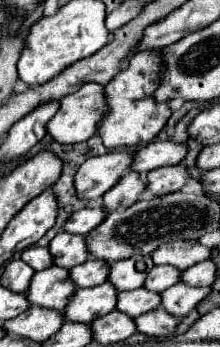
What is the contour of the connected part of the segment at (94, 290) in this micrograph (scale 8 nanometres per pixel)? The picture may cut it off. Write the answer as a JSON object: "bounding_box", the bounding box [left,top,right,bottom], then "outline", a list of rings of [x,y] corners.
{"bounding_box":[62,285,118,323],"outline":[[[96,285],[88,289],[76,289],[74,295],[70,297],[68,305],[64,307],[62,315],[68,321],[74,323],[90,323],[96,317],[102,317],[110,311],[114,311],[114,301],[116,301],[118,291],[112,285]]]}

